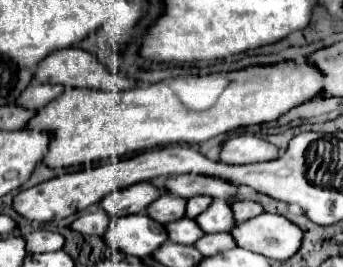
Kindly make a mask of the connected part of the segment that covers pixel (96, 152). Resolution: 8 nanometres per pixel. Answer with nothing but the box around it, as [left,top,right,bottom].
[25,61,325,169]

